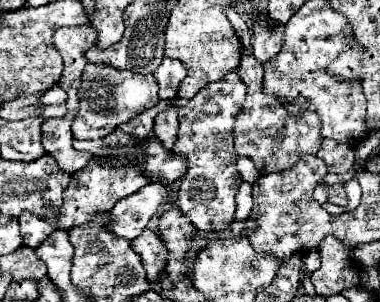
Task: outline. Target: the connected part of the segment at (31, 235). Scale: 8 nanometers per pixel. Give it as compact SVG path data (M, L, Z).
M23 212L19 216L19 226L21 226L21 236L23 236L23 244L37 248L43 244L43 240L55 230L53 224L45 222L43 218L39 218L37 214L31 212Z

